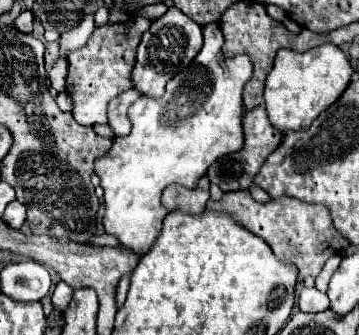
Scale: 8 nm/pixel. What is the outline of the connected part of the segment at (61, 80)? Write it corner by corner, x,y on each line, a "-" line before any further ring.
58,59
56,65
52,67
48,79
50,79
50,85
60,93
60,91
66,91
66,71
68,71
68,63
66,59

